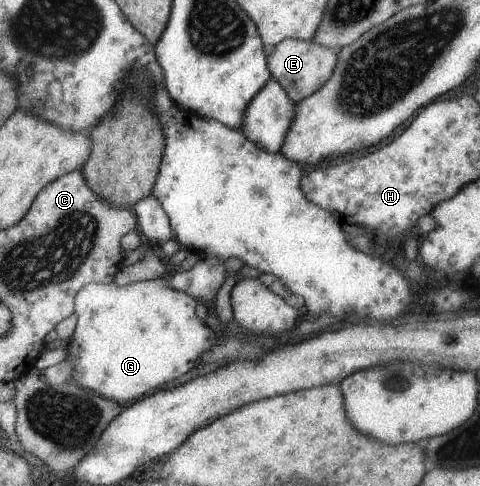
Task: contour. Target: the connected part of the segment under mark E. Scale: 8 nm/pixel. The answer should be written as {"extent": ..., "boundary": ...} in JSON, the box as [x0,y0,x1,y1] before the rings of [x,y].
{"extent":[266,39,336,103],"boundary":[[[299,39],[280,40],[268,56],[266,65],[271,79],[275,79],[292,103],[299,102],[319,88],[331,74],[336,63],[336,50],[328,49],[311,41]]]}

